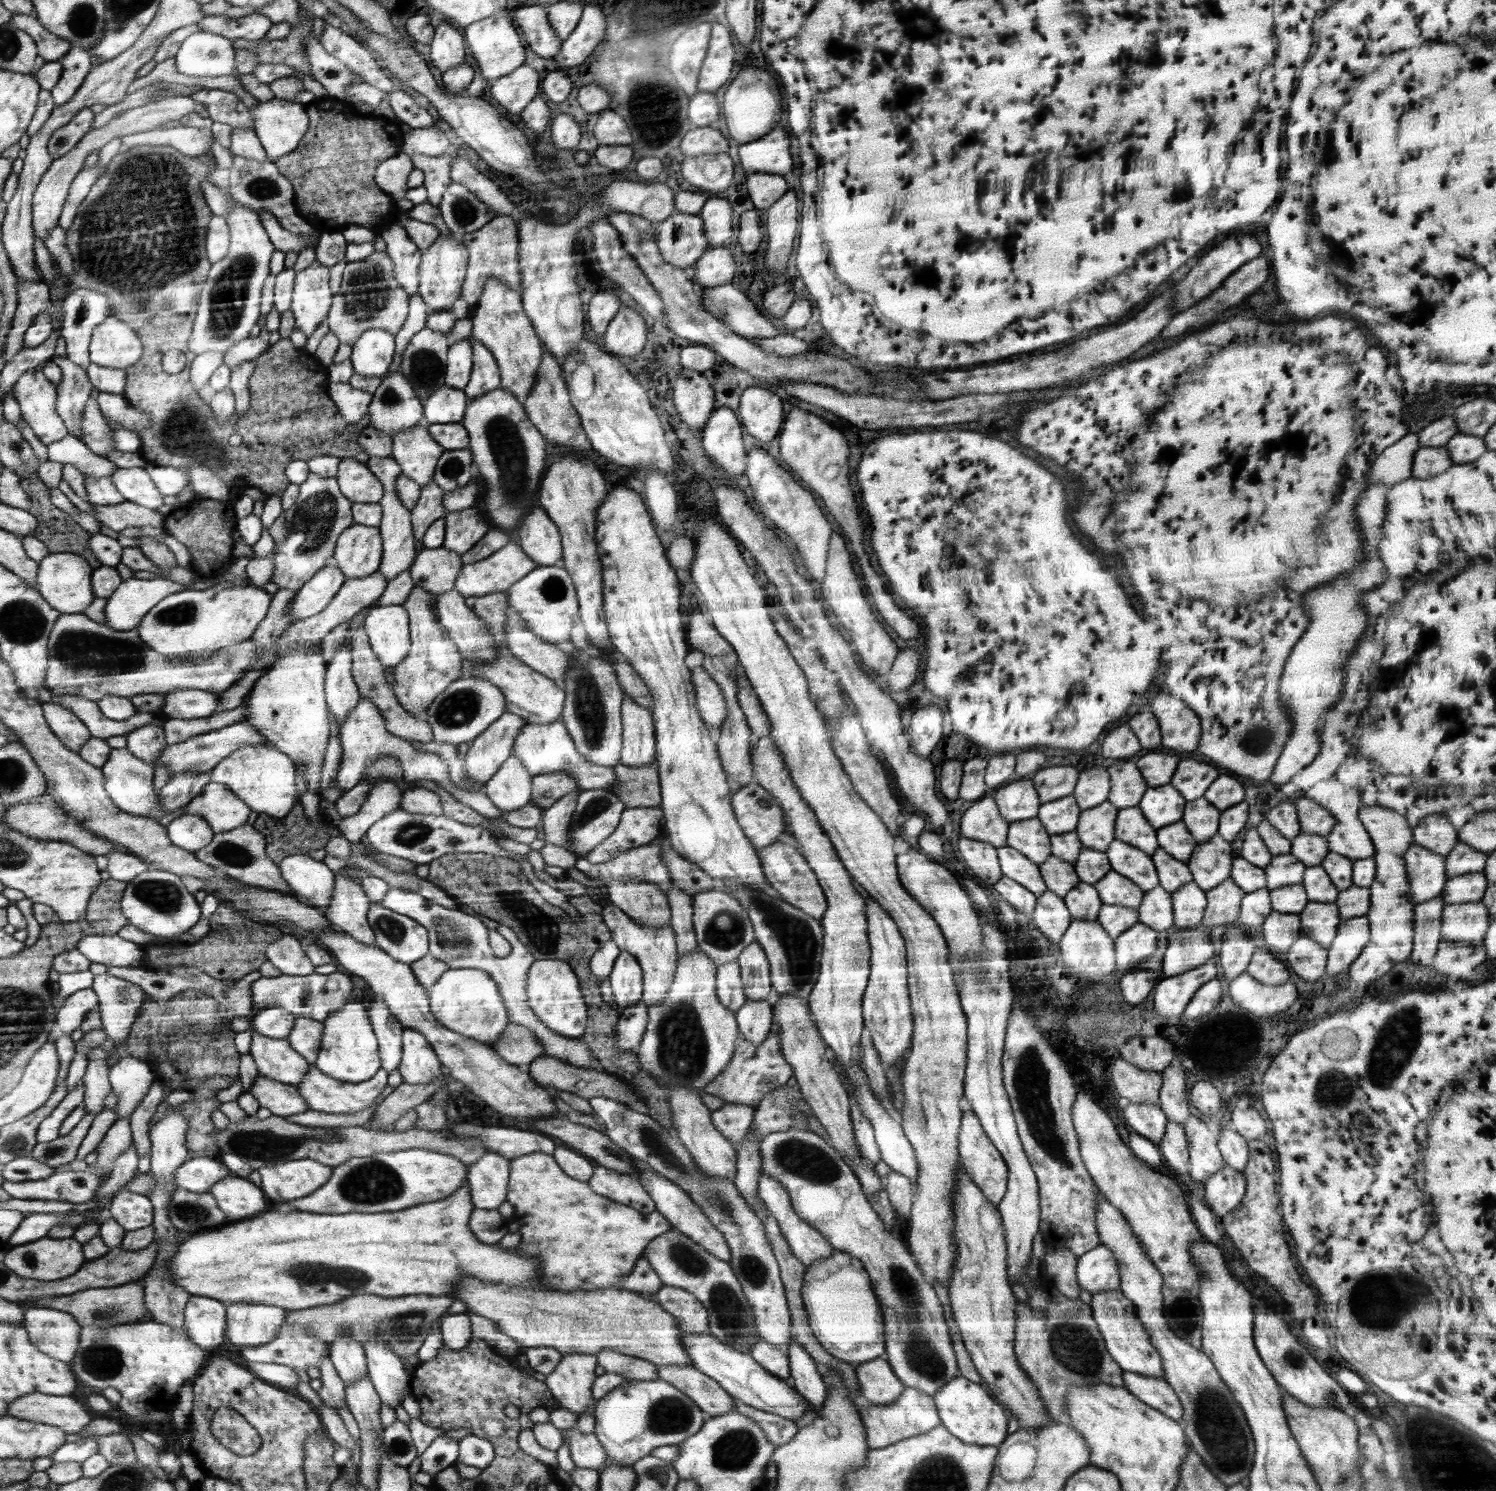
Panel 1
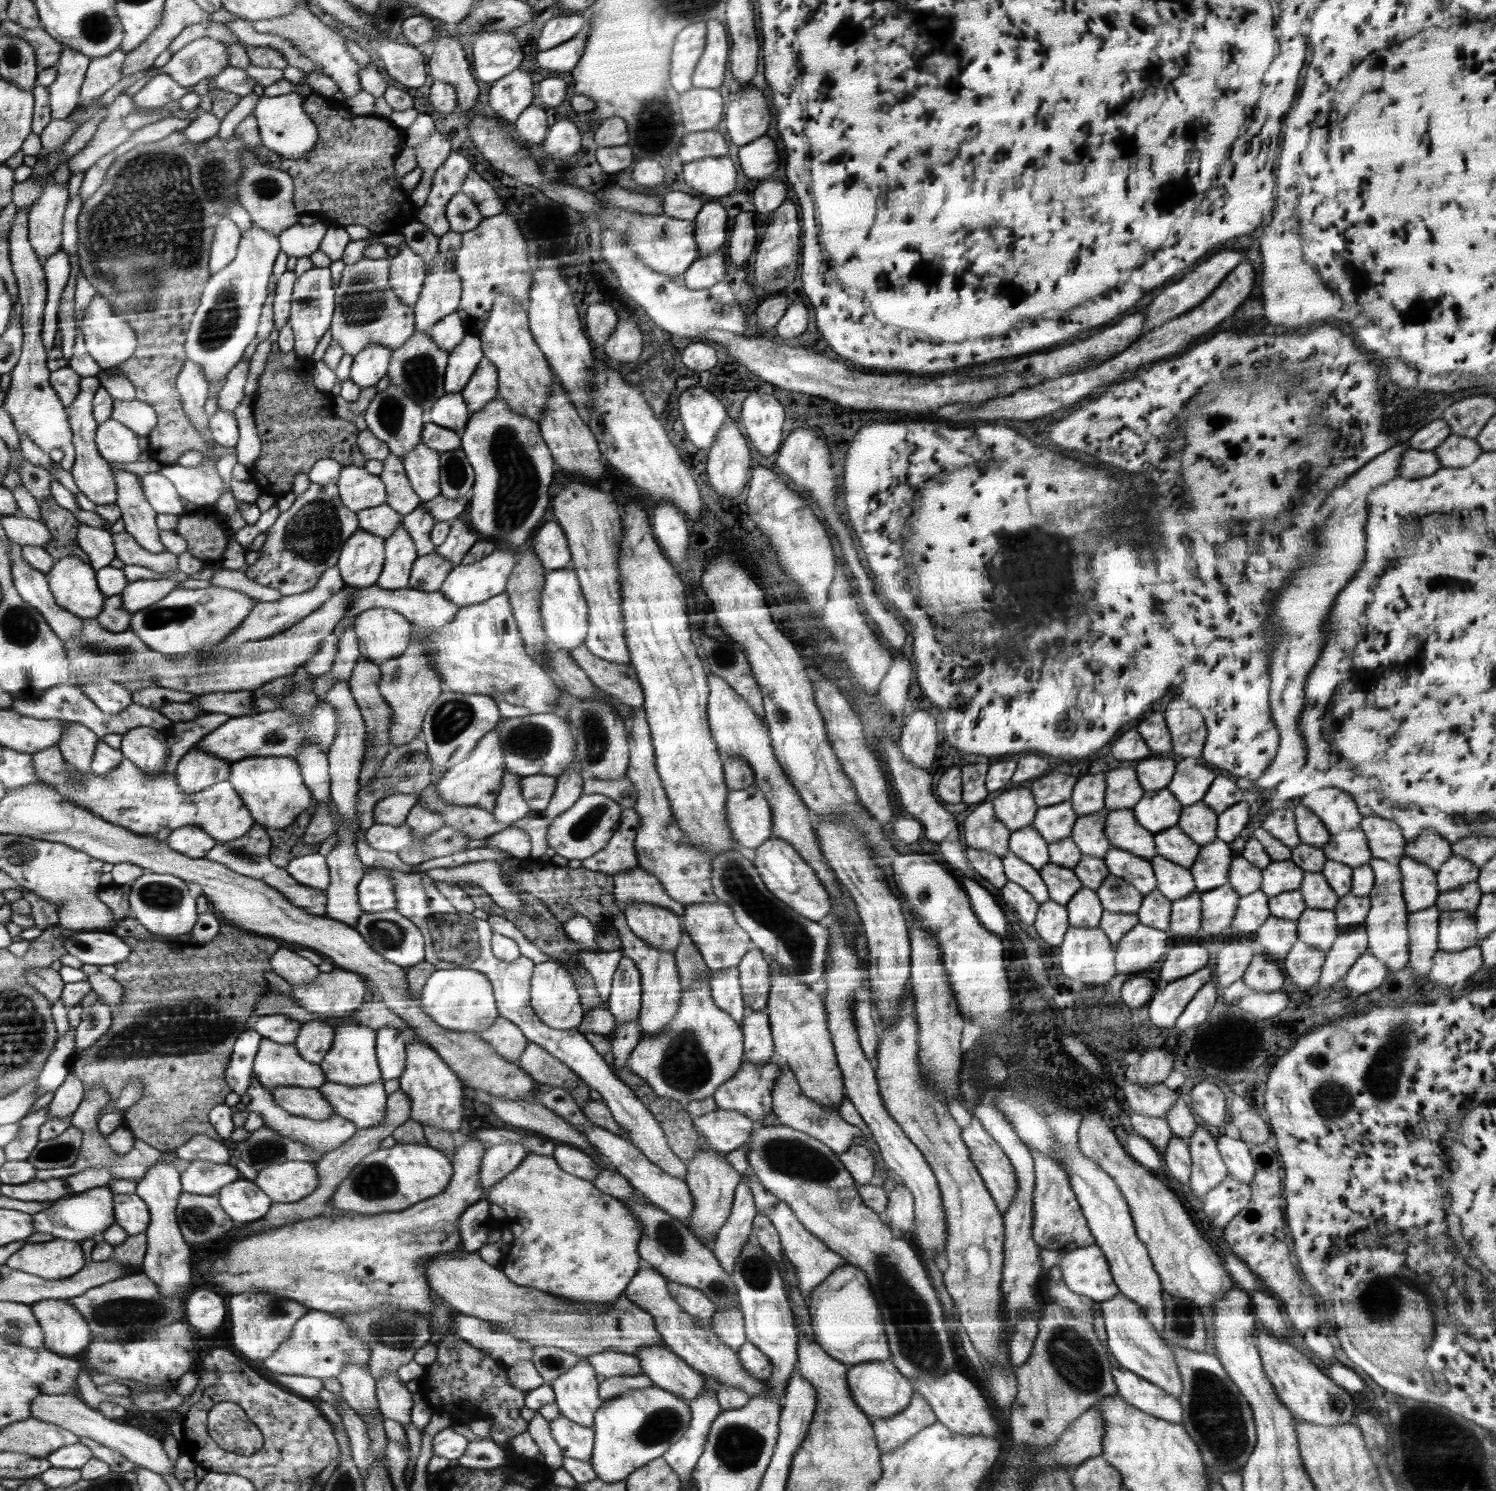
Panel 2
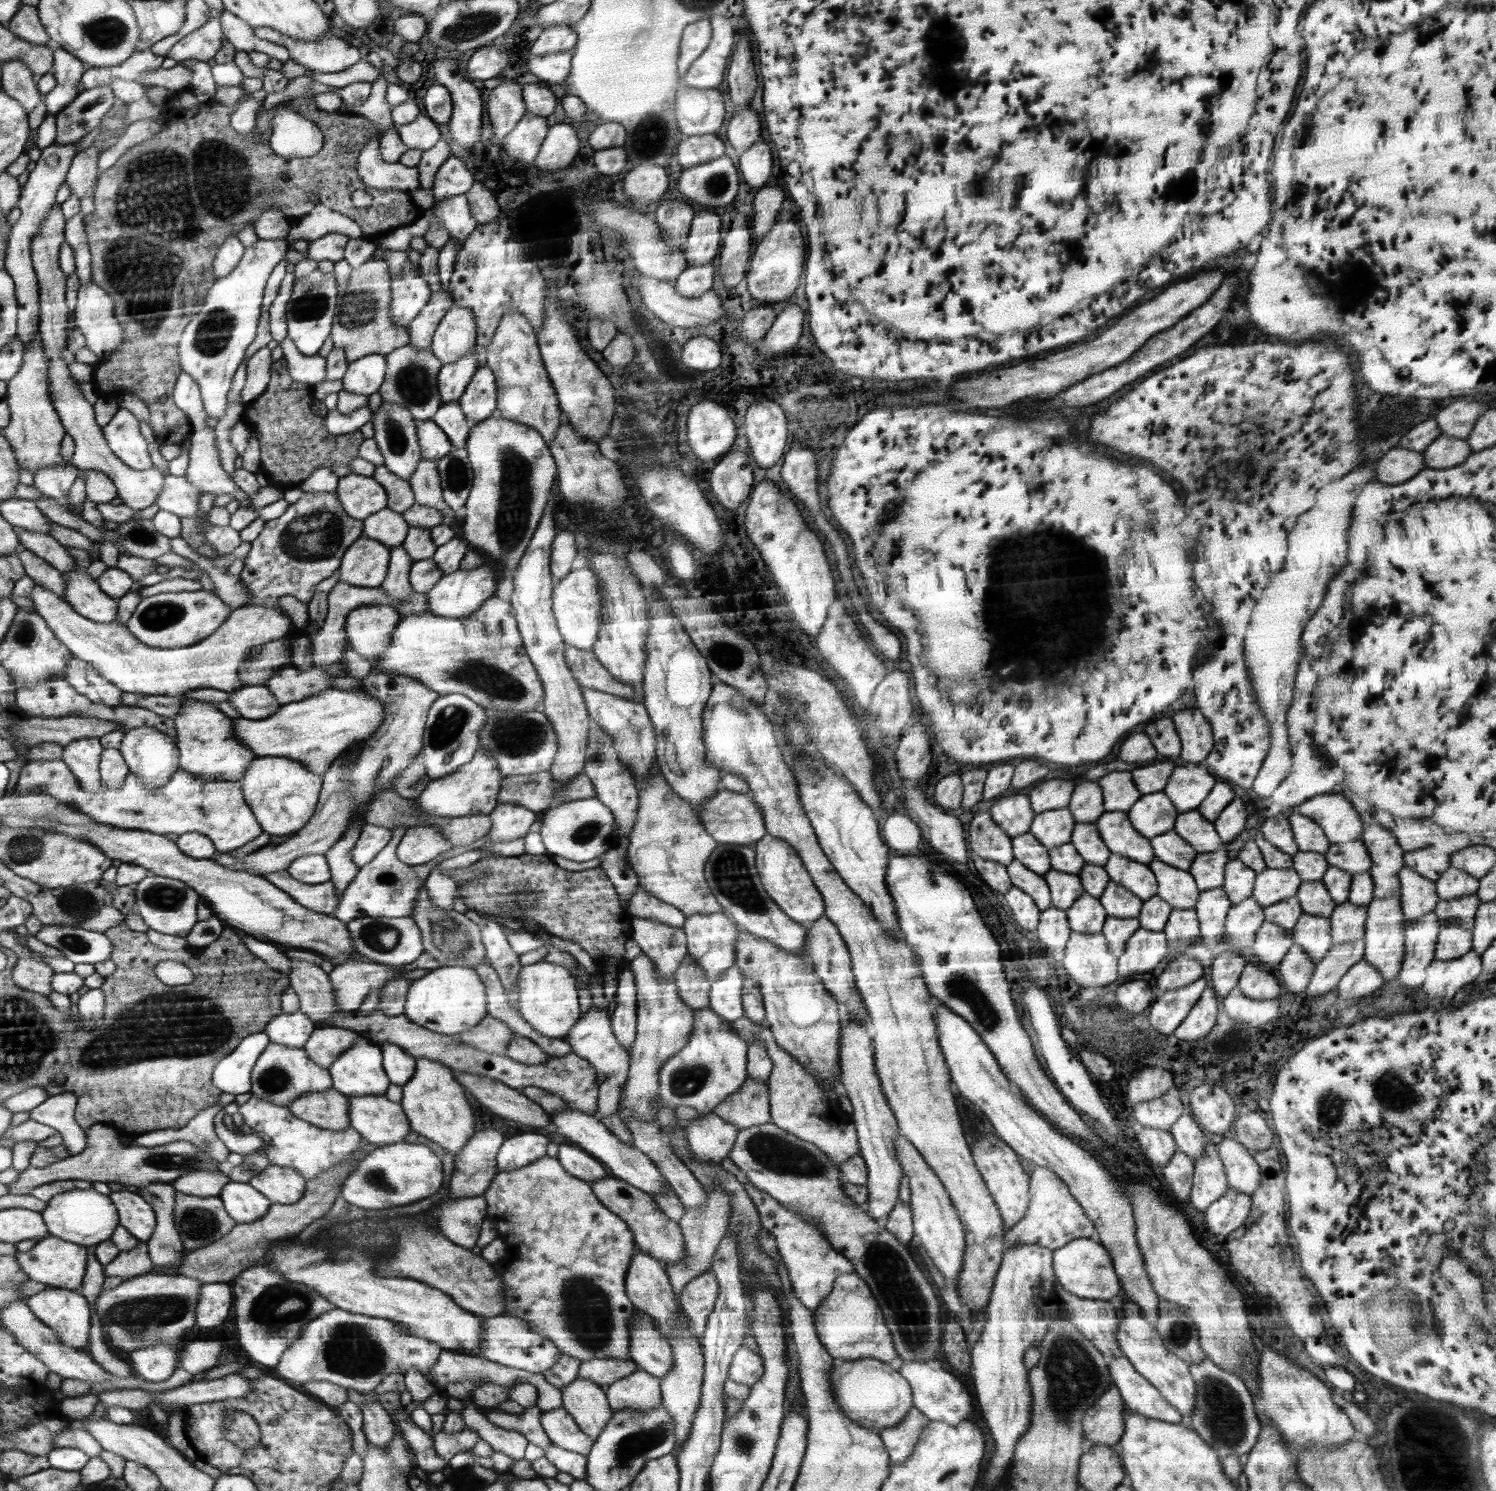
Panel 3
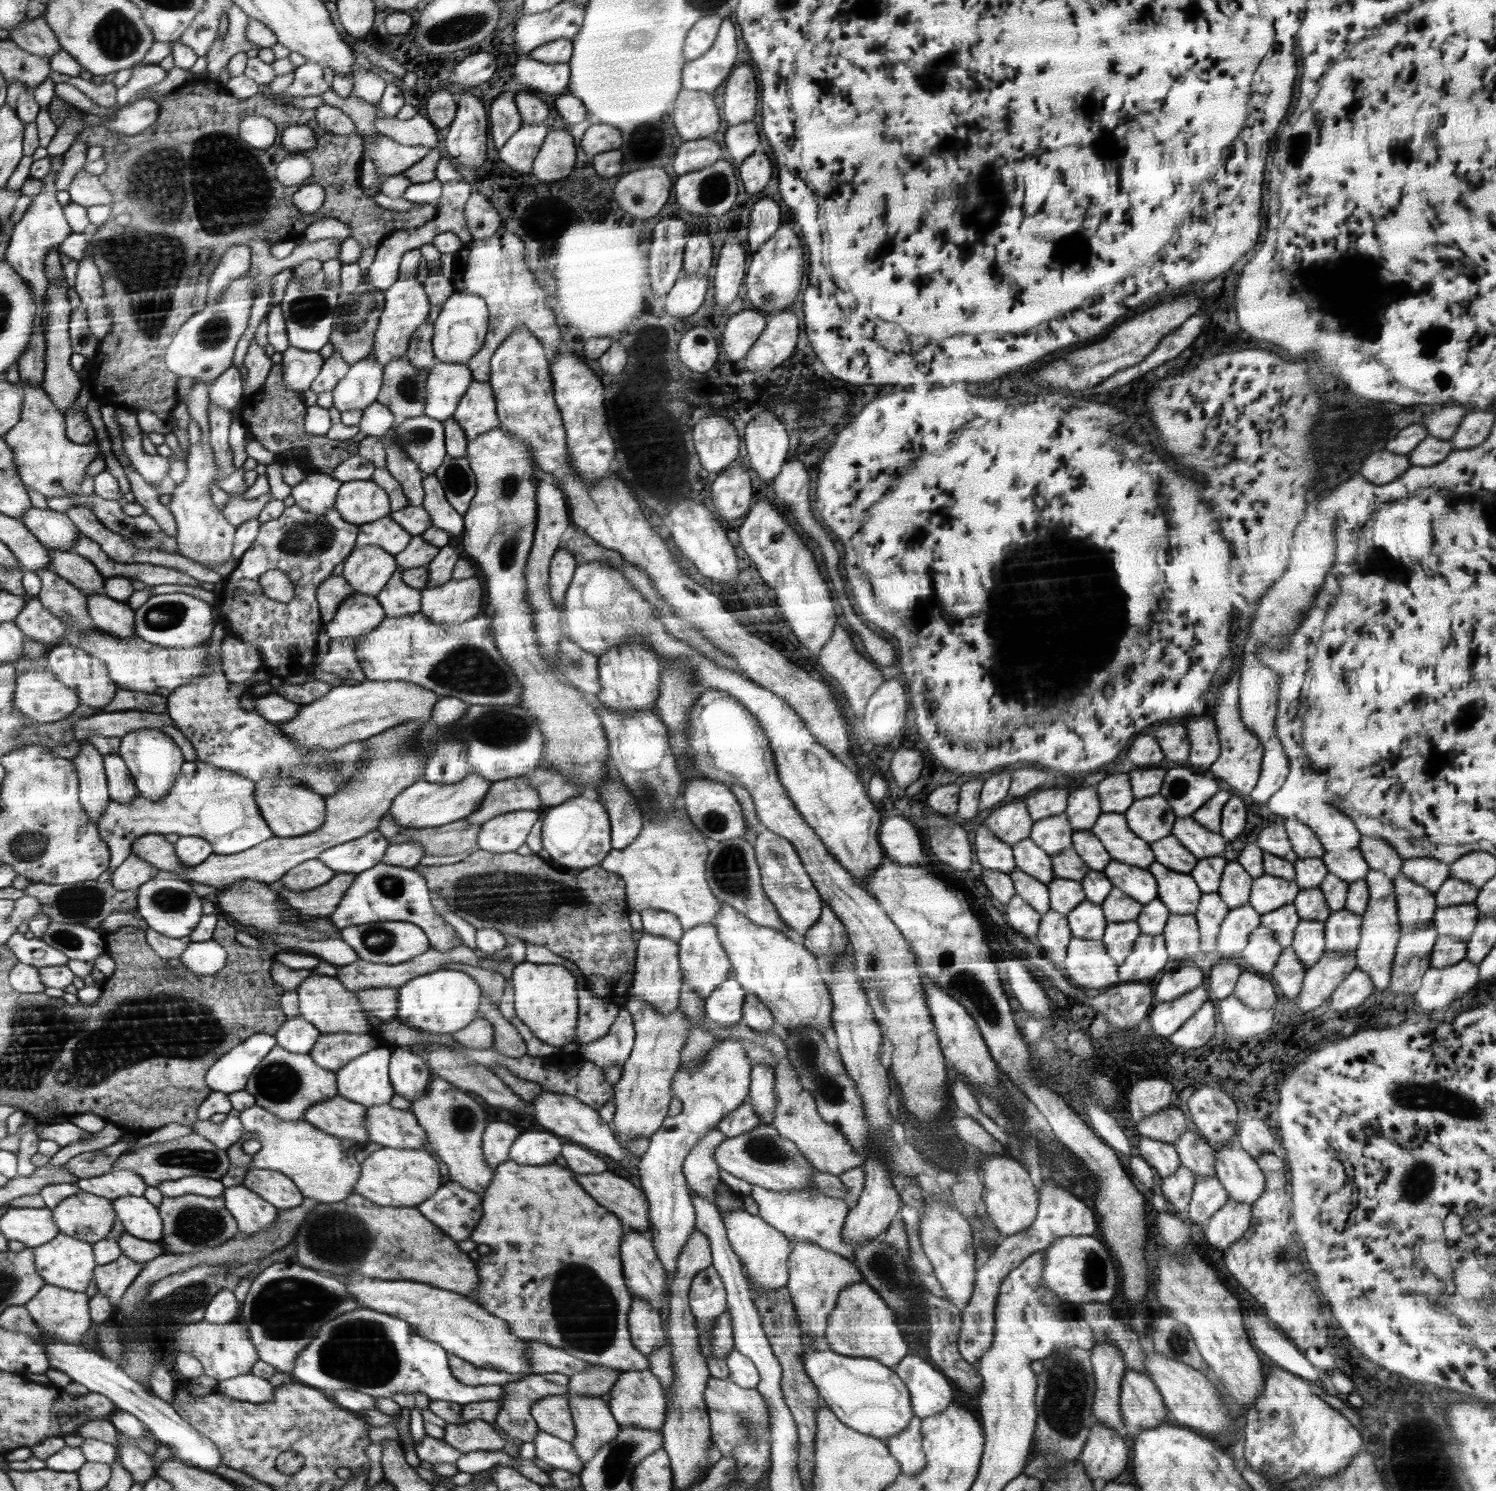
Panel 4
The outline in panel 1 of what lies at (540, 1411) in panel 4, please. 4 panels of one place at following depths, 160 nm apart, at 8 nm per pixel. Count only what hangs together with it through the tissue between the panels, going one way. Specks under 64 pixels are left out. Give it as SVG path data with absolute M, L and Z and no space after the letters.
M575 1424L562 1430L563 1440L570 1446L571 1458L578 1468L602 1471L608 1466L608 1455L600 1444L599 1437L592 1432L583 1432Z

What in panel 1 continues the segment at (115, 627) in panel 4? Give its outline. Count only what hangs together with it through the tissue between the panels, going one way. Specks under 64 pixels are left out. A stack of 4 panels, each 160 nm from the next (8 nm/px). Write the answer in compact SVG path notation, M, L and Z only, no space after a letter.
M71 552L52 553L41 562L39 591L54 608L66 614L84 613L95 597L92 587L94 569L82 555Z

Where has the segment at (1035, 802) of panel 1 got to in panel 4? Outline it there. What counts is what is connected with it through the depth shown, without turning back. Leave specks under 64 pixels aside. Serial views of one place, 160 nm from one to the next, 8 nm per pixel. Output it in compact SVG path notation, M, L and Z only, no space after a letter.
M1018 800L994 810L983 824L996 838L1014 846L1030 836L1033 823L1025 801Z

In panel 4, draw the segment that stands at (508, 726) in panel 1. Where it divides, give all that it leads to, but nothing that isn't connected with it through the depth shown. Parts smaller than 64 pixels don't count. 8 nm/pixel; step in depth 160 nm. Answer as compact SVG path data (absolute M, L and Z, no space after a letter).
M468 774L467 778L458 784L434 784L425 779L408 786L391 804L391 815L403 827L428 828L442 827L448 823L464 819L482 806L487 792L491 789L491 782L484 780L478 774Z

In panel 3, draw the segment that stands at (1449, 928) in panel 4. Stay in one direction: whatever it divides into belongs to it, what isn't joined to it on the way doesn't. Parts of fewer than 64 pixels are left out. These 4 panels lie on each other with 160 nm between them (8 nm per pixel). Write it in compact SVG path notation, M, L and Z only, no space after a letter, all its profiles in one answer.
M1477 894L1461 896L1459 899L1439 899L1433 913L1437 916L1441 927L1458 925L1465 929L1471 929L1475 925L1479 903Z

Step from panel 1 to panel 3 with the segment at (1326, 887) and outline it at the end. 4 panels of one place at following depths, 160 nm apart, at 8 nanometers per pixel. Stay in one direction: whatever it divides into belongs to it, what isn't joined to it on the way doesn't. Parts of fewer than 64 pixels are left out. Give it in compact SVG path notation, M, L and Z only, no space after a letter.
M1321 880L1303 881L1295 894L1304 913L1329 917L1337 904Z

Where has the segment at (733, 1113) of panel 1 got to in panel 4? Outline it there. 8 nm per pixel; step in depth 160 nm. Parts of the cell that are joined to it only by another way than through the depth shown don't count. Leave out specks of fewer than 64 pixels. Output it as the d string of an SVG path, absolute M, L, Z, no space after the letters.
M718 1128L708 1131L706 1136L696 1144L683 1164L683 1172L691 1192L698 1194L702 1200L716 1206L716 1185L721 1184L719 1166L714 1158L716 1148L727 1139Z

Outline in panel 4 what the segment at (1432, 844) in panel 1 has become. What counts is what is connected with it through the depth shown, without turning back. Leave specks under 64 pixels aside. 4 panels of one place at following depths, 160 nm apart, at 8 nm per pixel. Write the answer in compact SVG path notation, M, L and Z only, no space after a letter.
M1417 857L1403 862L1401 873L1429 891L1436 892L1442 883L1450 877L1449 865L1429 857Z

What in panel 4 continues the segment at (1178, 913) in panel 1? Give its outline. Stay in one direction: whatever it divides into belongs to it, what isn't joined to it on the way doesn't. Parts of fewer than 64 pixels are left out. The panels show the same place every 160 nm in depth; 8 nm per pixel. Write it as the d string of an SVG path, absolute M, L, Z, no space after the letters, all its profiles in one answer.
M1171 914L1163 935L1170 960L1190 960L1200 951L1199 926L1194 914Z

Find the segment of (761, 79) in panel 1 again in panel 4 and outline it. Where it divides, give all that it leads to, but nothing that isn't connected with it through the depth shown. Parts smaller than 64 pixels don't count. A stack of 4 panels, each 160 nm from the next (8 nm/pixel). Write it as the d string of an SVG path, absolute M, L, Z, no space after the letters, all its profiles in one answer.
M754 121L743 122L736 126L729 126L726 132L726 148L734 160L746 160L754 151L760 148L760 137Z

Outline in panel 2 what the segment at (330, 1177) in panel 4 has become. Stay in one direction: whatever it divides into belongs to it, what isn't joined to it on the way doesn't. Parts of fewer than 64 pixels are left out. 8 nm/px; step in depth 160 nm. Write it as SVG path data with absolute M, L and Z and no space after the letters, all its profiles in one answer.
M254 1071L251 1072L250 1086L247 1088L247 1093L248 1096L251 1096L251 1101L246 1110L261 1114L264 1125L274 1129L278 1134L290 1137L292 1140L297 1140L303 1145L309 1146L313 1150L313 1158L308 1161L312 1164L318 1162L324 1155L340 1148L344 1143L350 1142L358 1130L358 1126L351 1120L336 1114L328 1119L314 1120L308 1117L296 1116L295 1113L290 1113L287 1109L280 1108L271 1092L263 1084L260 1084Z

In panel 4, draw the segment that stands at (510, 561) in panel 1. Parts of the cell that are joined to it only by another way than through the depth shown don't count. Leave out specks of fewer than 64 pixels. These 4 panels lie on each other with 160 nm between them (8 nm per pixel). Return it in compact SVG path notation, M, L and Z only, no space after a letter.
M477 577L450 579L422 590L422 612L433 623L460 624L480 614L484 586Z

